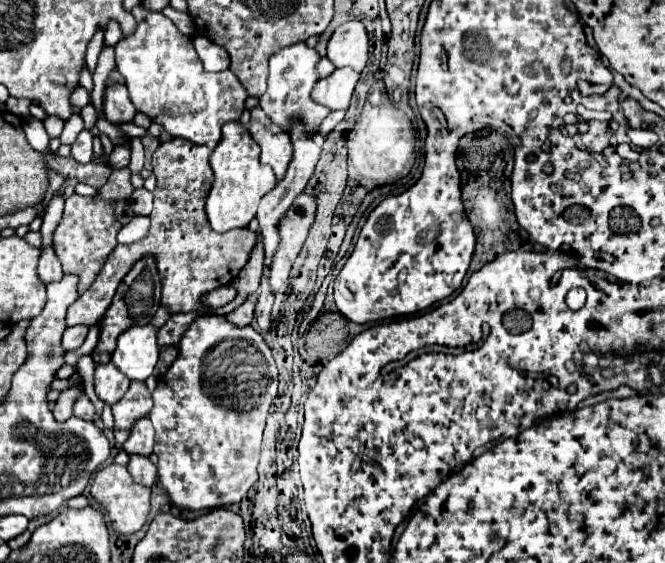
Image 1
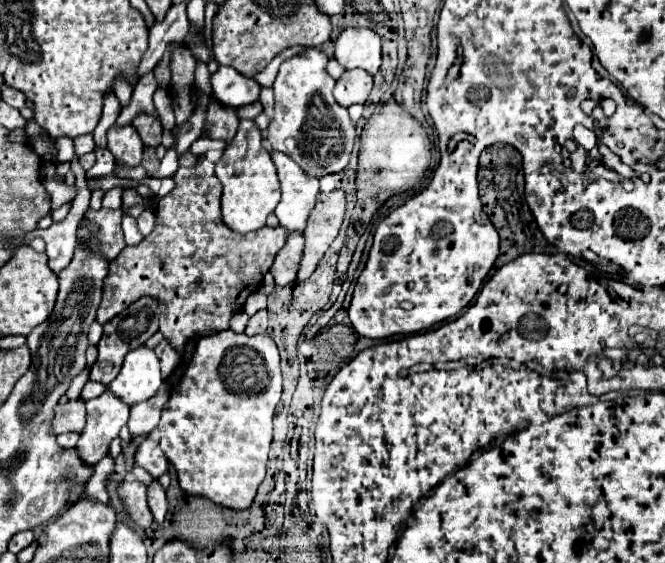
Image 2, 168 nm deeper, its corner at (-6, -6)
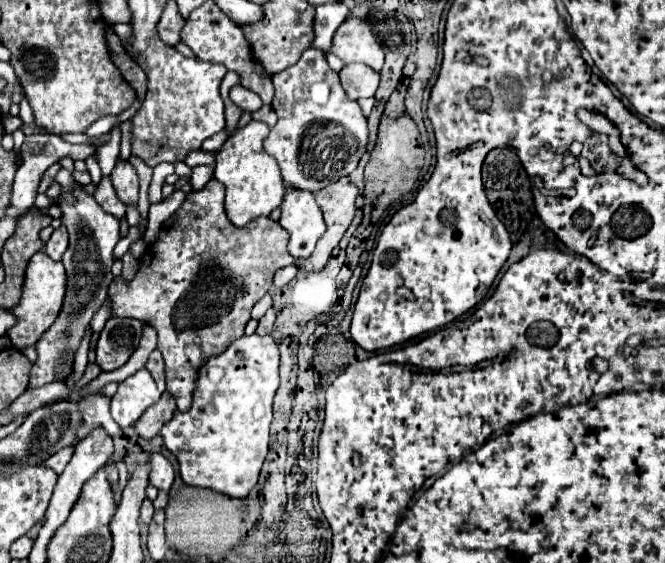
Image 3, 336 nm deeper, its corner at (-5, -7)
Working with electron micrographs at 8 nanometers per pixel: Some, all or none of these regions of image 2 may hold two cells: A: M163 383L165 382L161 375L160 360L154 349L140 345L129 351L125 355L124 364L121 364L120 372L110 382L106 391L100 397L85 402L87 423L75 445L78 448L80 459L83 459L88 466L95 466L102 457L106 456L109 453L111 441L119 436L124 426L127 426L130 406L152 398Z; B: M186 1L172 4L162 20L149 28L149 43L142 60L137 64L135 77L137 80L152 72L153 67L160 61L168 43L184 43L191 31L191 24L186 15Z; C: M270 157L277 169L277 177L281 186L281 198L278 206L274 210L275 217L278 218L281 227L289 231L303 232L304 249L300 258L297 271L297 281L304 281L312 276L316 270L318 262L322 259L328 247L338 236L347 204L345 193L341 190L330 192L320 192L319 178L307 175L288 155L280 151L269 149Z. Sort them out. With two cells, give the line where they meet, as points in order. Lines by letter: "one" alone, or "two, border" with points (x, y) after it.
A: two, border (108, 388), (119, 396), (129, 406)
B: one
C: two, border (319, 191), (312, 208), (308, 212), (303, 231)

